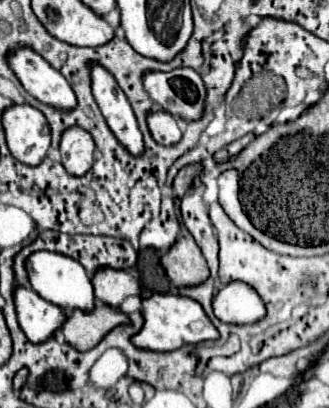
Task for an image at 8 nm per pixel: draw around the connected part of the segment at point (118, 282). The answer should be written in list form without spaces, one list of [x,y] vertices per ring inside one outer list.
[[[102,267],[92,275],[92,287],[96,301],[102,301],[110,307],[120,307],[120,303],[140,291],[138,279],[124,269]]]

